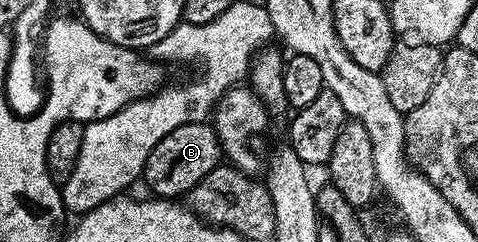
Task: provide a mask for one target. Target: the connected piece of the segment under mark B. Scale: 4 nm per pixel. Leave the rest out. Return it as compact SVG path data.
M208 122L179 125L179 129L167 133L167 137L151 149L151 157L147 157L145 162L143 183L154 191L150 191L154 196L173 201L188 196L192 187L199 185L199 181L203 181L211 169L218 167L222 159L221 142Z

